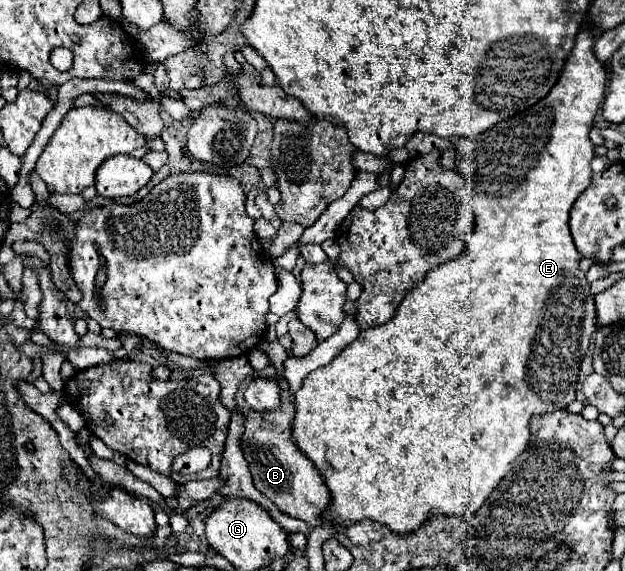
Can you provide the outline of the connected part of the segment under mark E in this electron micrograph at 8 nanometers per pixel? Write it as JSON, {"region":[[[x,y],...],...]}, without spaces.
{"region":[[[585,23],[583,29],[577,33],[575,47],[569,53],[557,83],[551,87],[549,95],[543,97],[537,105],[529,107],[523,113],[523,117],[509,117],[473,139],[451,139],[453,149],[459,155],[455,171],[461,173],[473,189],[469,205],[475,213],[475,227],[467,237],[467,245],[463,249],[465,253],[433,267],[433,271],[429,271],[425,279],[409,291],[409,295],[405,295],[389,323],[361,331],[359,337],[351,345],[347,345],[329,365],[309,373],[303,381],[303,387],[295,393],[295,419],[291,423],[293,439],[299,445],[299,449],[321,471],[333,497],[323,521],[335,521],[339,527],[345,527],[361,519],[373,519],[387,525],[395,533],[409,533],[419,529],[419,525],[433,515],[471,515],[483,505],[491,491],[497,489],[501,479],[511,471],[513,461],[525,451],[529,443],[529,419],[537,413],[565,409],[571,401],[575,401],[579,365],[597,329],[595,301],[589,291],[587,277],[579,269],[581,255],[569,231],[569,211],[577,197],[591,185],[593,171],[589,163],[595,157],[595,145],[591,143],[589,131],[593,127],[593,117],[605,97],[607,83],[605,65],[599,63],[599,59],[593,53],[595,39],[595,29],[589,23]]]}

